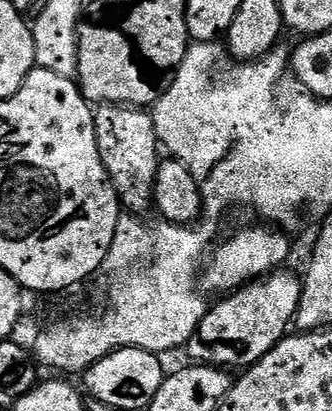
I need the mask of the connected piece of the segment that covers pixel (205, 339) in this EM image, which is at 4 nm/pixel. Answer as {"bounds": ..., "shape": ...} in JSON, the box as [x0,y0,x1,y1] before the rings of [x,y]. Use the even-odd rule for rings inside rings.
{"bounds":[188,269,303,369],"shape":[[[287,269],[271,271],[269,275],[254,280],[253,283],[247,283],[245,287],[238,288],[237,291],[227,294],[218,304],[211,306],[206,315],[200,321],[197,333],[190,338],[188,352],[195,364],[208,367],[220,367],[231,369],[249,369],[255,363],[260,362],[262,358],[269,353],[279,343],[280,340],[291,330],[298,314],[298,306],[302,300],[303,280],[298,279]]]}

